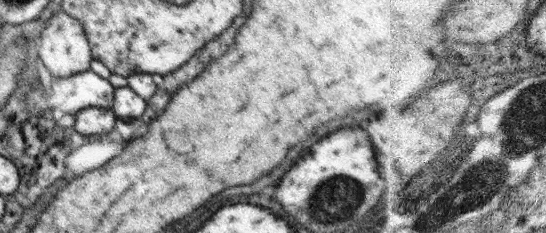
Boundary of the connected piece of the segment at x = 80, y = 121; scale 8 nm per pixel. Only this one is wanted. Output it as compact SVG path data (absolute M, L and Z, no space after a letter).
M88 107L76 113L74 124L76 135L99 135L108 134L115 127L117 116L110 108Z

